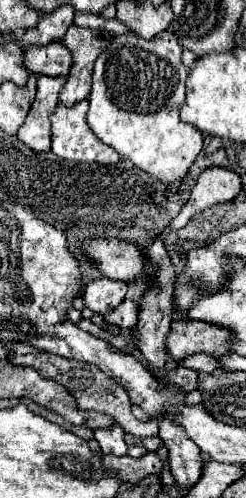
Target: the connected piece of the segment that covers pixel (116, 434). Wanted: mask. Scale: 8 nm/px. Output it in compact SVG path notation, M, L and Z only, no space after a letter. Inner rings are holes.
M112 424L110 428L104 428L104 430L94 430L94 436L104 454L124 456L128 450L128 446L124 442L124 430L118 424Z

